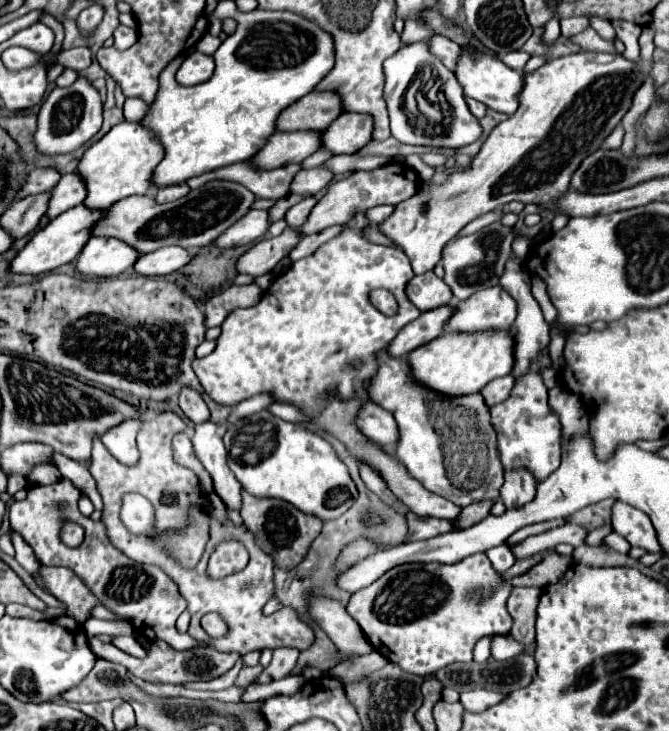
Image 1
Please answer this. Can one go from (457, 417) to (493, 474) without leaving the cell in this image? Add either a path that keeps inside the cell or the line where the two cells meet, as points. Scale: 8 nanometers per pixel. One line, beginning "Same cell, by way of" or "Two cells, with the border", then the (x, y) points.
Same cell, by way of (472, 449)

